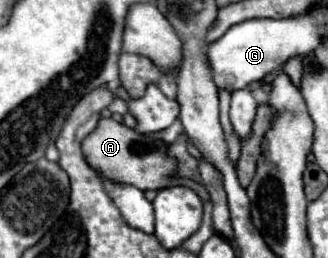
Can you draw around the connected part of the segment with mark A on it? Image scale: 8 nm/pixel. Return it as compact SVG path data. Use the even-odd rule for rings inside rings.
M101 119L97 129L85 137L83 141L83 151L85 151L85 159L87 163L101 171L101 175L119 181L119 183L127 183L133 185L141 191L145 189L165 189L169 185L185 185L191 187L202 201L209 201L210 197L203 185L185 179L185 177L177 177L177 159L171 157L169 145L159 141L159 139L151 139L151 135L141 135L135 129L125 127L123 123L117 123L115 119ZM145 139L147 139L147 151L145 151Z

